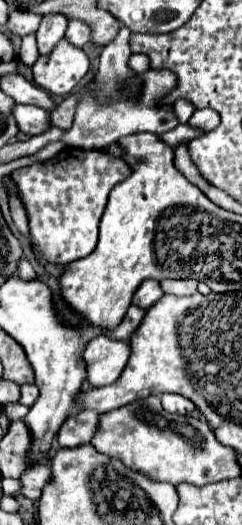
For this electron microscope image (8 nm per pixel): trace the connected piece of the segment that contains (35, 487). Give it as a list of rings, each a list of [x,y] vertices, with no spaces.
[[[29,466],[23,470],[19,482],[21,482],[21,496],[37,502],[43,490],[45,480],[49,480],[49,466]]]

